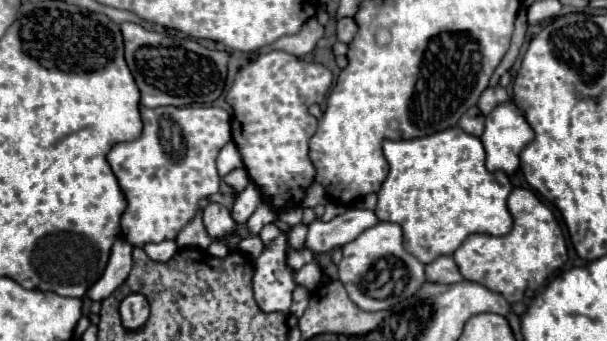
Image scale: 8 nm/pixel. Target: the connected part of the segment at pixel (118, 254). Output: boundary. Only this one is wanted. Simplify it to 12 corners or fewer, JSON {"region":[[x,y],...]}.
{"region":[[132,244],[112,246],[104,274],[86,296],[108,298],[132,270]]}

